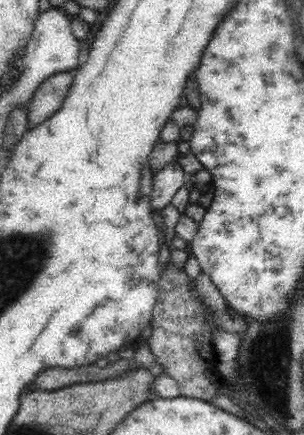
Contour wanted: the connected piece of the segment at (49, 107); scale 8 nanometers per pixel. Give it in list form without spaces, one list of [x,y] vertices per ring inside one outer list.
[[[68,71],[52,74],[37,88],[28,104],[28,121],[32,127],[45,122],[57,112],[74,79]]]

